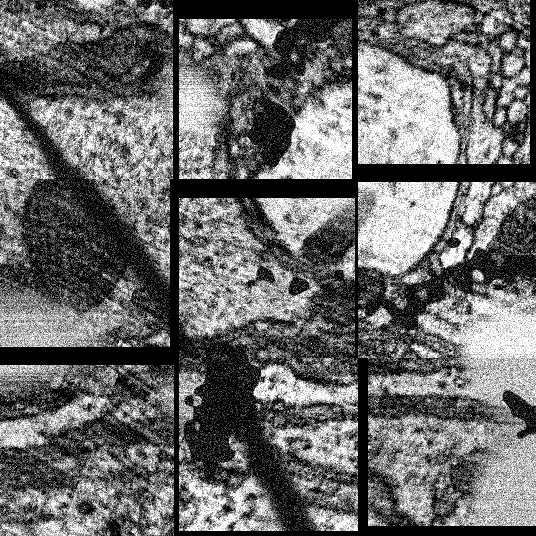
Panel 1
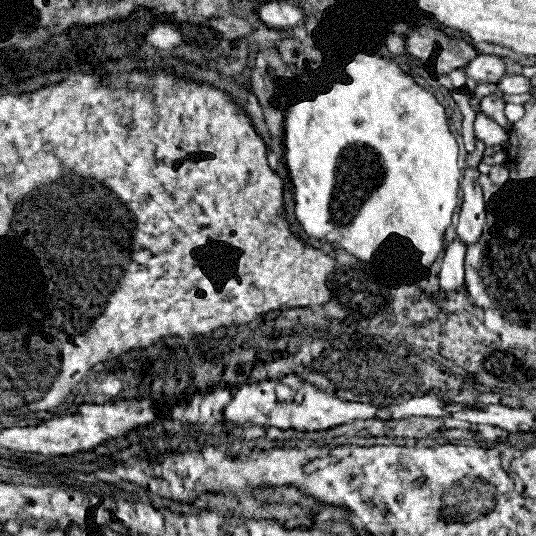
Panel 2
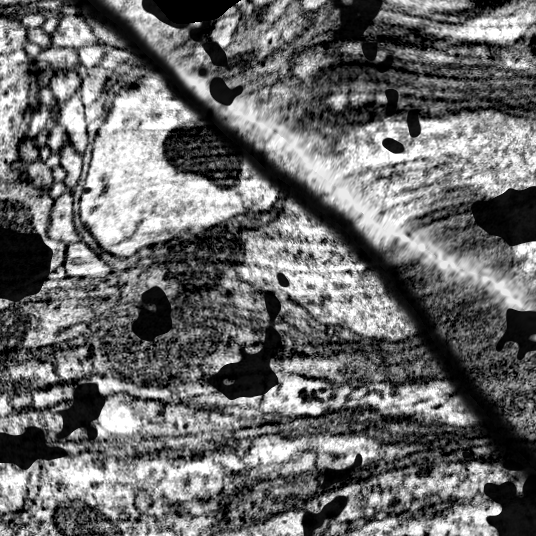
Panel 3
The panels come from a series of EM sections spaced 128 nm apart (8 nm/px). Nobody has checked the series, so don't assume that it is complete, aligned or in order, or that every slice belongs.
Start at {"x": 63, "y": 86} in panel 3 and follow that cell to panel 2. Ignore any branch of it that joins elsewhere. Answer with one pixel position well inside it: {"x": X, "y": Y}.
{"x": 493, "y": 105}

